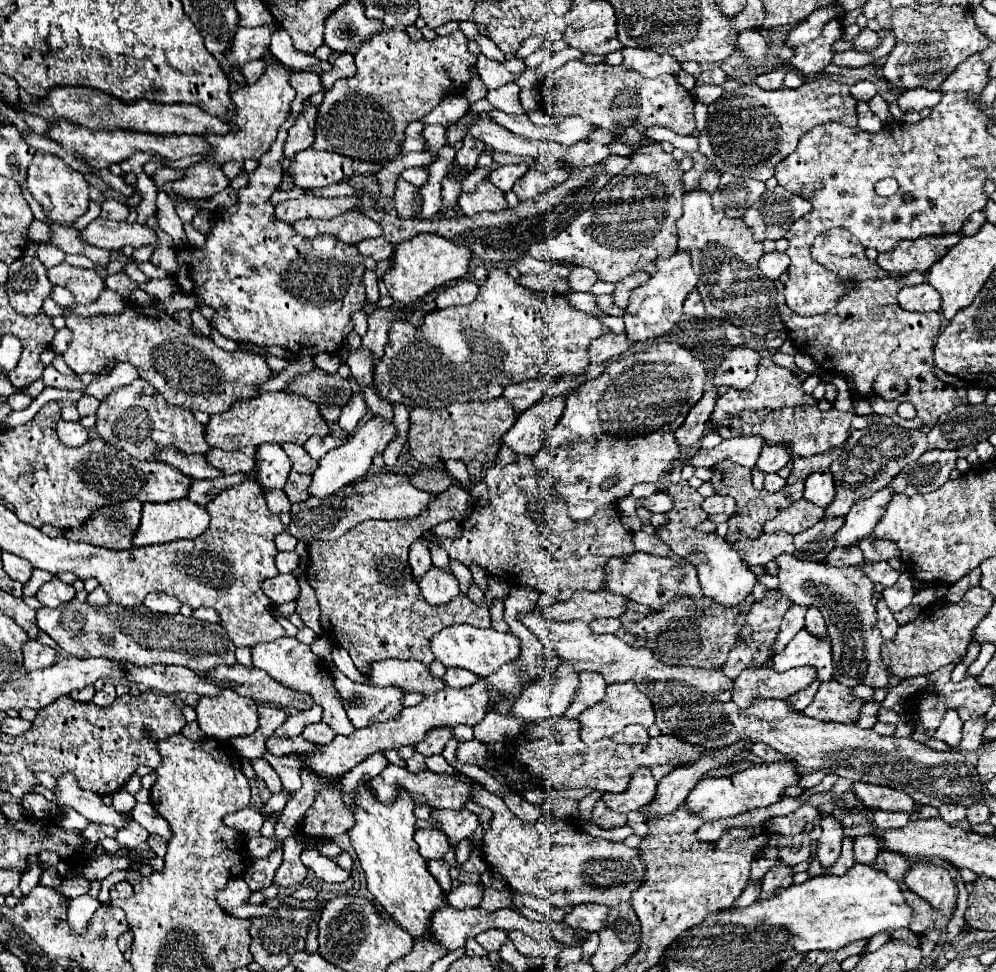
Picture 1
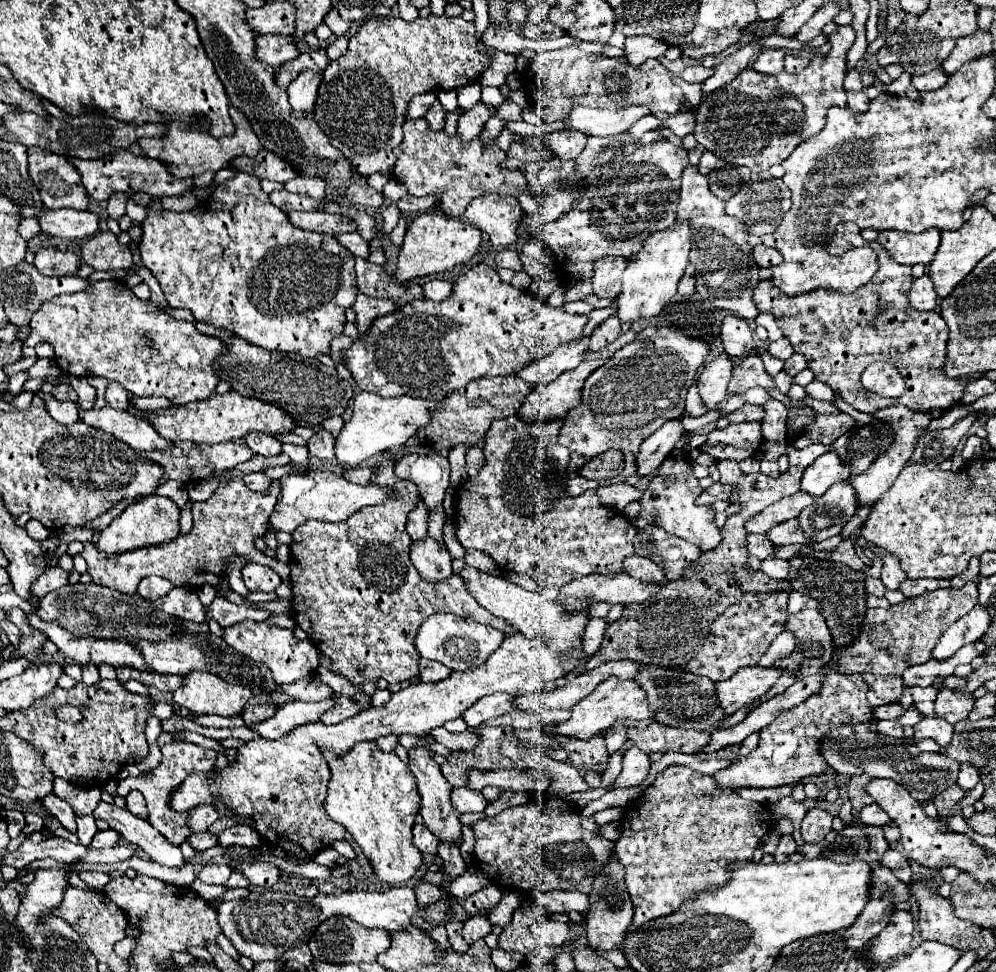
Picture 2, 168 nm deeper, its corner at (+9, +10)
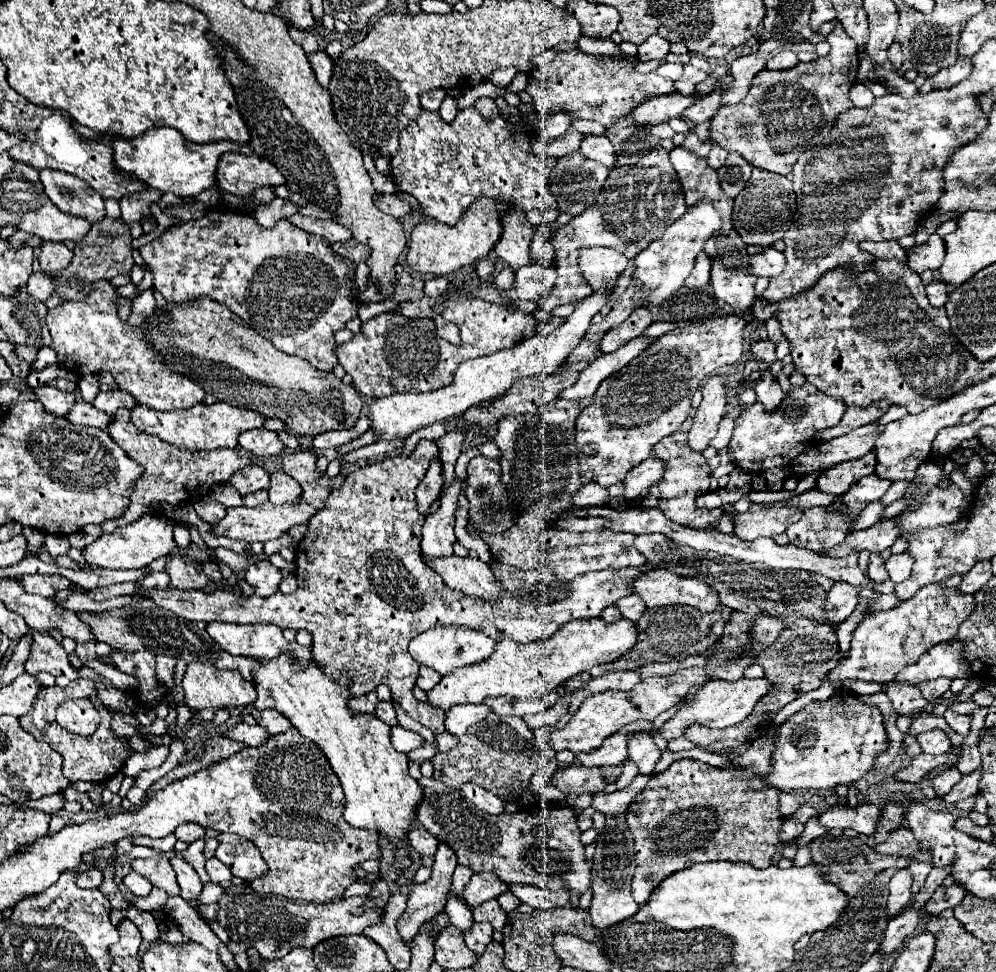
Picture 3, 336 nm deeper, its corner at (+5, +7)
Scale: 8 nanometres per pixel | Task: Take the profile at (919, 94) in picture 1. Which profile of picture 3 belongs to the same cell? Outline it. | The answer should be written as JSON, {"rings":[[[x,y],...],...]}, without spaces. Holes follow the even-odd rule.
{"rings":[[[957,58],[957,62],[953,66],[941,70],[939,74],[933,76],[935,90],[947,90],[947,88],[959,84],[961,80],[965,80],[969,74],[971,74],[971,60]]]}

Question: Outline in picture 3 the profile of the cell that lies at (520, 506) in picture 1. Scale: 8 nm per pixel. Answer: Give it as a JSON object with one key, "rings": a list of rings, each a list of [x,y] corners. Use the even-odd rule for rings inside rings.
{"rings":[[[595,396],[587,400],[565,400],[557,398],[551,404],[539,408],[535,414],[503,416],[499,420],[499,432],[495,444],[503,452],[499,464],[503,466],[501,482],[507,486],[509,498],[517,502],[519,518],[515,526],[499,536],[489,536],[479,530],[469,530],[473,536],[481,536],[501,564],[511,564],[519,570],[551,568],[561,582],[569,582],[575,576],[607,570],[641,566],[645,556],[633,548],[633,534],[621,534],[607,528],[597,532],[573,534],[553,526],[557,516],[571,506],[571,496],[583,484],[577,472],[577,452],[575,452],[575,418]]]}

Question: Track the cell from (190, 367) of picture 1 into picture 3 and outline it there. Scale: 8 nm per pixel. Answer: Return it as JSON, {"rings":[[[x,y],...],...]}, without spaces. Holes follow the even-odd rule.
{"rings":[[[101,280],[83,302],[63,302],[47,312],[47,326],[53,338],[53,350],[59,356],[59,362],[71,372],[95,374],[95,372],[111,372],[117,386],[121,390],[131,392],[139,404],[145,404],[155,410],[175,410],[175,408],[191,408],[199,404],[205,396],[203,388],[199,388],[193,380],[171,372],[163,360],[155,354],[151,346],[147,346],[147,334],[143,328],[133,328],[129,322],[117,318],[119,298],[115,288]]]}

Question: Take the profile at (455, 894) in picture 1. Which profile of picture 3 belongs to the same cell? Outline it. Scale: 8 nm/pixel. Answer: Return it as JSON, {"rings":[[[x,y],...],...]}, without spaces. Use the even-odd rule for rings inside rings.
{"rings":[[[479,872],[471,876],[471,882],[465,888],[465,902],[475,908],[491,898],[497,898],[499,894],[507,892],[509,886],[503,884],[503,880],[499,880],[495,874],[491,872]]]}

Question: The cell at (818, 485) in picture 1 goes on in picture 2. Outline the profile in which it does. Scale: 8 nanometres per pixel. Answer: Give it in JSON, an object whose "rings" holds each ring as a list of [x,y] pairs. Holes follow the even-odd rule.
{"rings":[[[825,453],[823,457],[817,457],[811,463],[811,467],[805,469],[801,479],[801,491],[819,497],[833,483],[845,481],[847,477],[849,477],[849,469],[841,463],[841,459],[835,453]]]}

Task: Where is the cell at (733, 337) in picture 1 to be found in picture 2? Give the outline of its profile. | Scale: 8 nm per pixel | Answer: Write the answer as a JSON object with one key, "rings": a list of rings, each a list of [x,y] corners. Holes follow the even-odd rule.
{"rings":[[[725,317],[723,323],[721,323],[721,341],[723,341],[723,347],[725,351],[731,355],[731,357],[743,357],[743,355],[749,355],[755,347],[755,341],[753,341],[753,333],[747,325],[745,319],[739,319],[739,317]]]}

